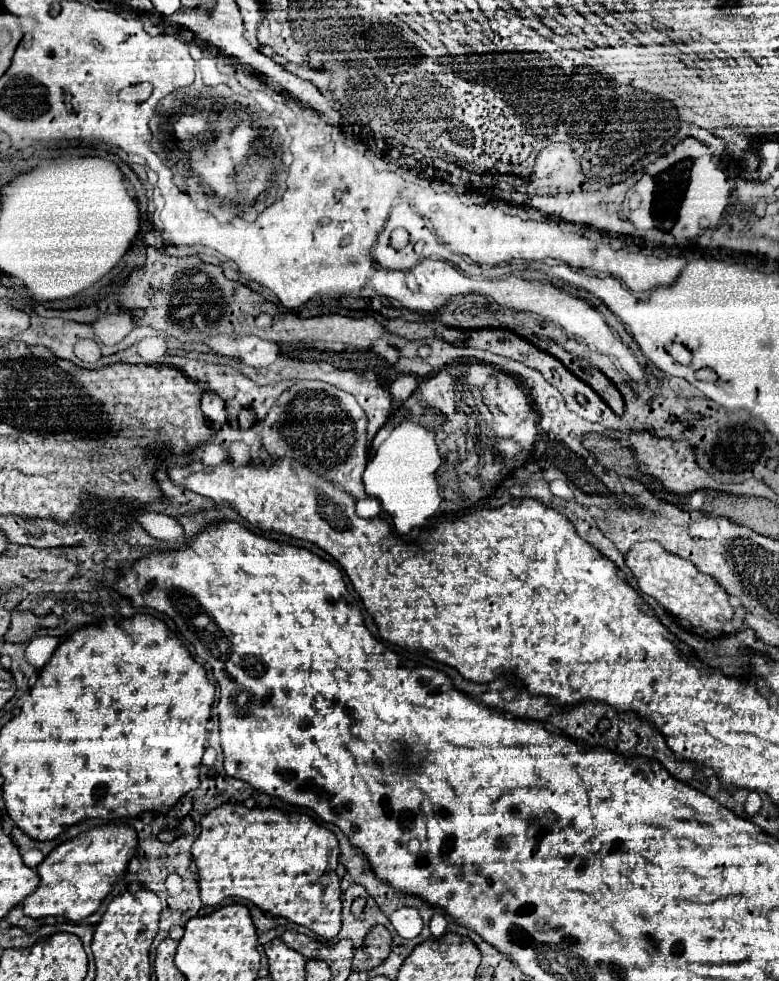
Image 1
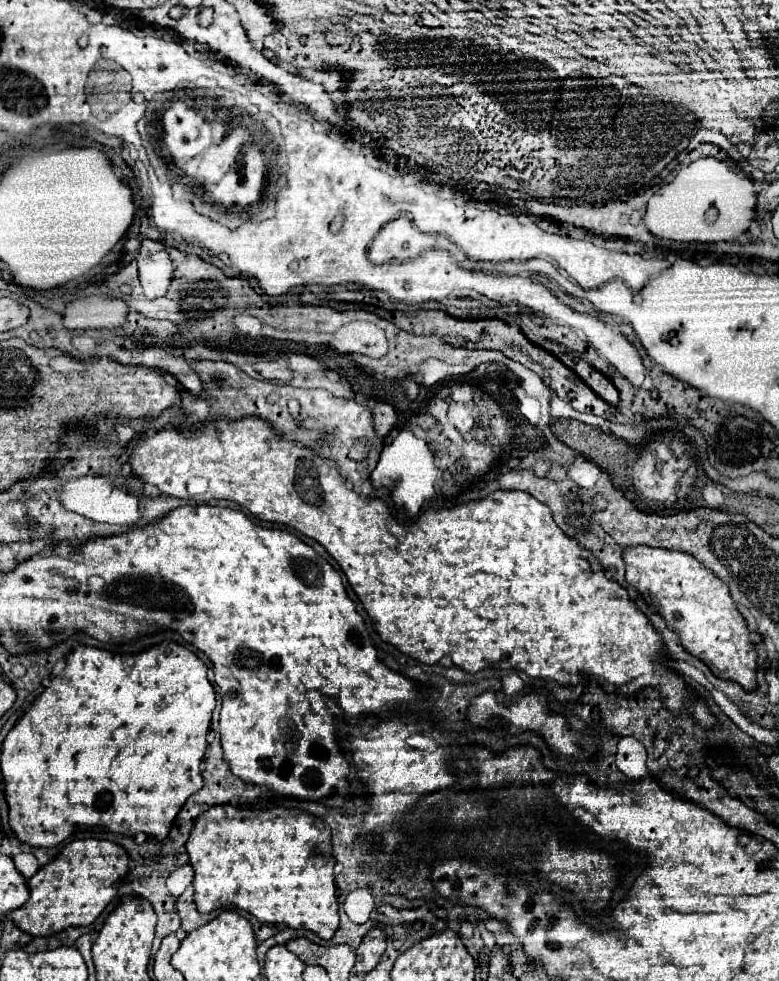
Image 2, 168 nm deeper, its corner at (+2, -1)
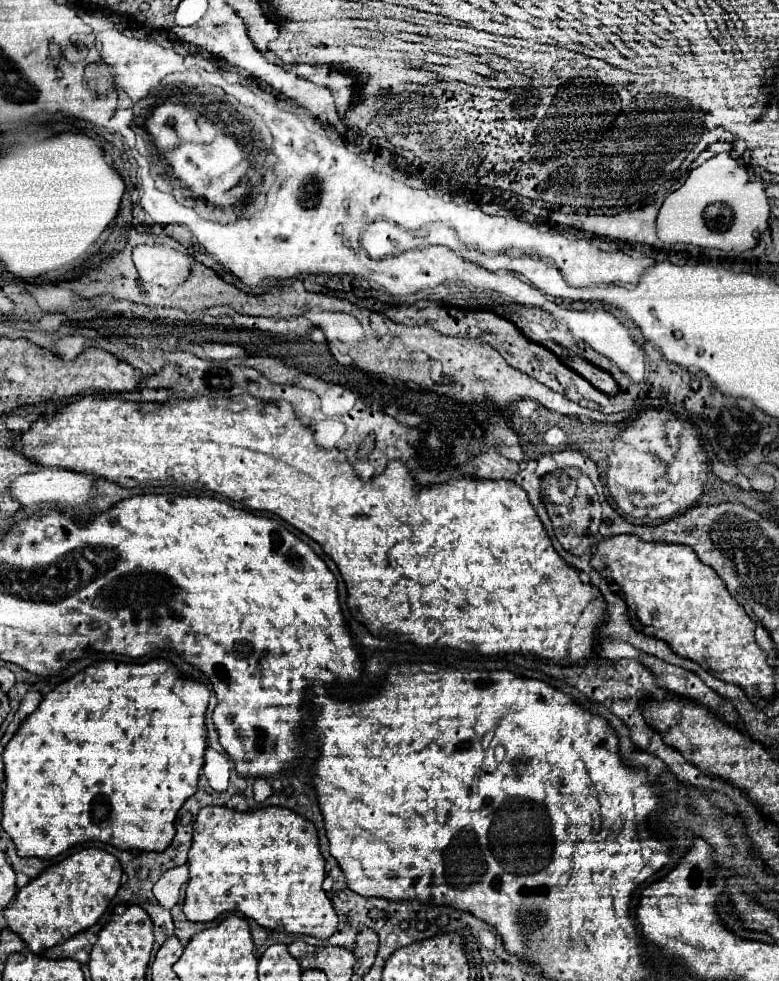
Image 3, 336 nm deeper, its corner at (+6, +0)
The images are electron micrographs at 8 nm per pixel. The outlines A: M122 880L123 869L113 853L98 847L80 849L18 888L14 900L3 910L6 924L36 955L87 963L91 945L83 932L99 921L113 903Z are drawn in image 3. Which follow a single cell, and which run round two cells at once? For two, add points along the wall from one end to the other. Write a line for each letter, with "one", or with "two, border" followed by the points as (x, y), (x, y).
A: two, border (82, 933), (72, 934), (68, 938), (57, 942), (48, 947), (41, 955)

